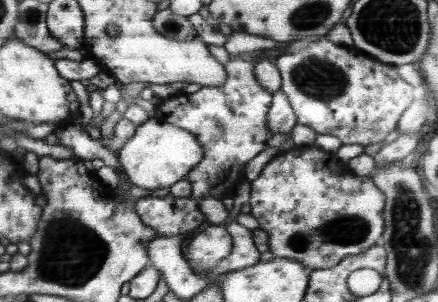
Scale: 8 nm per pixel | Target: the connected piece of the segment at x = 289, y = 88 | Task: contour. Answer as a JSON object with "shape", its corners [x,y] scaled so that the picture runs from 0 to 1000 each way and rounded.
{"shape":[[[728,129],[628,202],[644,258],[642,305],[660,325],[676,397],[726,444],[765,440],[783,477],[872,470],[904,427],[916,374],[943,334],[943,288],[925,275],[895,212],[879,215],[815,156],[765,149]]]}

